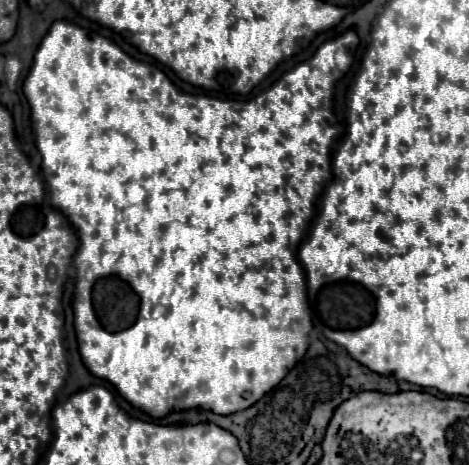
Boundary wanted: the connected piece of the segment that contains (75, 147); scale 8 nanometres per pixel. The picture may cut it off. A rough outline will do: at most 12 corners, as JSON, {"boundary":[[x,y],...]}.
{"boundary":[[56,21],[78,351],[154,419],[306,353],[350,29],[248,101]]}

